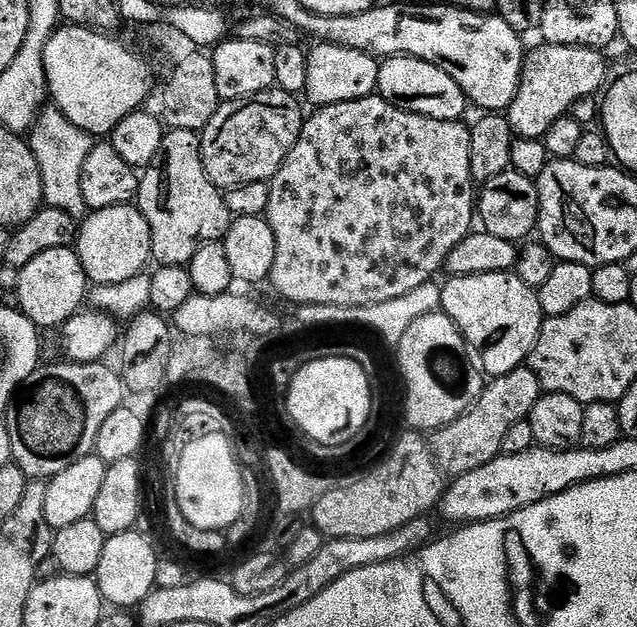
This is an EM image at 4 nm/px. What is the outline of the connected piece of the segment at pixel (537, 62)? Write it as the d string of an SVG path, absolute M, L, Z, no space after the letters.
M540 43L533 53L531 50L524 58L524 76L520 79L518 95L506 110L513 134L517 138L543 139L554 123L571 114L579 100L595 98L610 77L610 61L608 65L604 55L601 50L585 45Z

